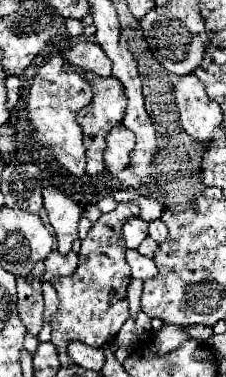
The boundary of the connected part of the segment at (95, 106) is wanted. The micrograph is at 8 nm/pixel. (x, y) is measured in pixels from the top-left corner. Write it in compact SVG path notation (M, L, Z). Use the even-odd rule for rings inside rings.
M80 69L80 73L86 75L86 79L92 83L92 91L94 91L94 97L92 97L92 103L84 109L78 111L78 123L82 125L84 129L84 141L86 141L86 159L88 159L88 165L86 165L86 173L96 177L96 175L102 175L106 171L106 165L104 165L104 151L106 151L106 135L110 133L110 129L114 125L118 125L124 117L124 109L126 109L126 97L122 97L122 85L118 79L114 77L94 77L92 73L86 73Z

